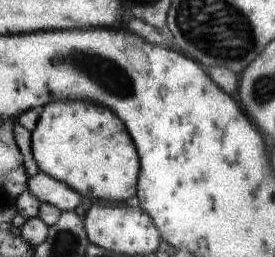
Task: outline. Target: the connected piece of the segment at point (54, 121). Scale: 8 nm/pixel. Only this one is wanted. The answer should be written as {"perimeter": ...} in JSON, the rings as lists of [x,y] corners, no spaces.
{"perimeter":[[[91,101],[48,102],[39,110],[35,129],[31,131],[32,155],[41,172],[65,183],[81,196],[95,200],[122,202],[136,195],[139,176],[139,155],[123,122],[103,105]]]}

